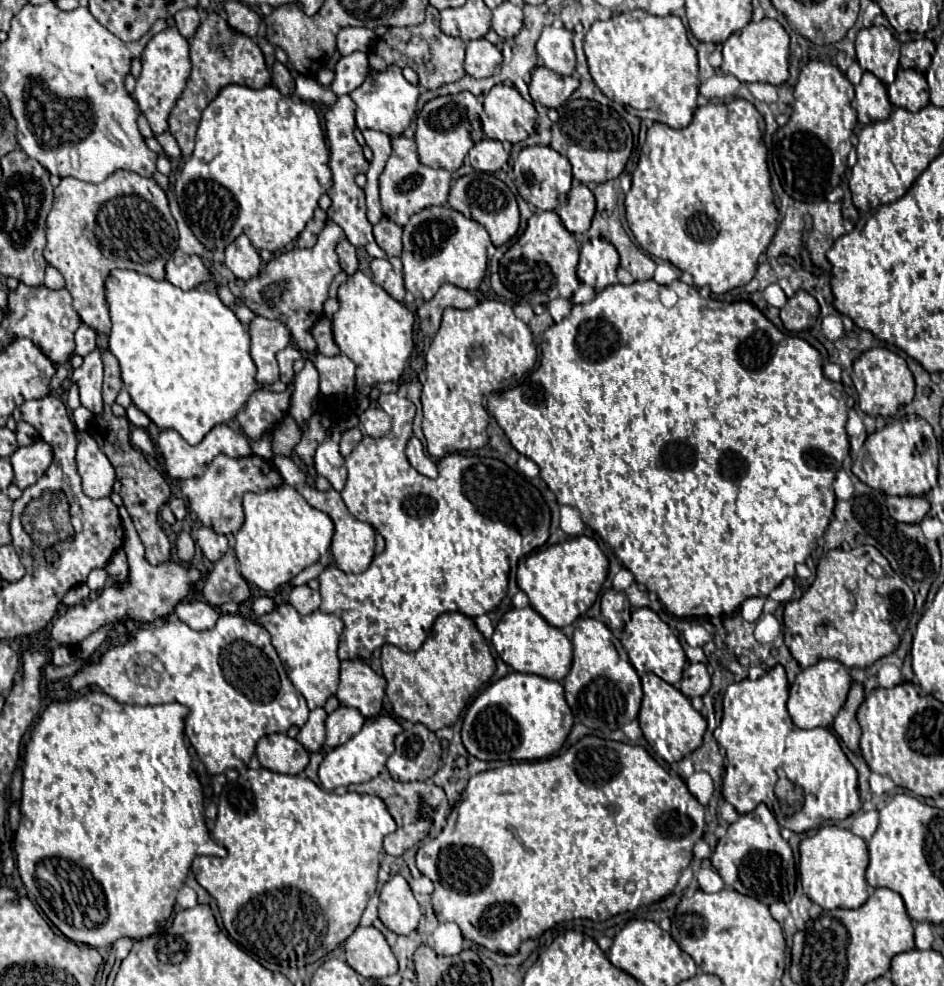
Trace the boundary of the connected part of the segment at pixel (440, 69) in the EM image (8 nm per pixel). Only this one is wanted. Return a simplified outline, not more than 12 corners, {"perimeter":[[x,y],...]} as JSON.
{"perimeter":[[438,9],[390,27],[370,67],[410,67],[440,89],[466,75],[464,43],[440,31]]}

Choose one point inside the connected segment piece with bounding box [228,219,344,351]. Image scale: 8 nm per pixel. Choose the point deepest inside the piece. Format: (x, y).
(292, 288)

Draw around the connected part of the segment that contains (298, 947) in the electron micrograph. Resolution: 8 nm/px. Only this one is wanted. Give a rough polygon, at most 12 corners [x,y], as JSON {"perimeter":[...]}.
{"perimeter":[[240,771],[196,881],[246,953],[346,941],[396,831],[366,793]]}

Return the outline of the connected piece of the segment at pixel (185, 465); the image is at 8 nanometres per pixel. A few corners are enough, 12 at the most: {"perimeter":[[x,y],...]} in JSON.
{"perimeter":[[216,425],[198,445],[164,429],[158,451],[172,479],[202,477],[224,453],[248,457],[250,443]]}

